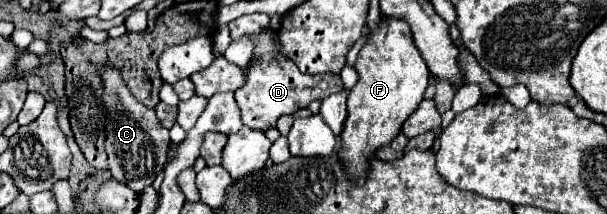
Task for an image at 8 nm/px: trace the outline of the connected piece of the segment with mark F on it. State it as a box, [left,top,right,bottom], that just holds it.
[338,16,430,182]

